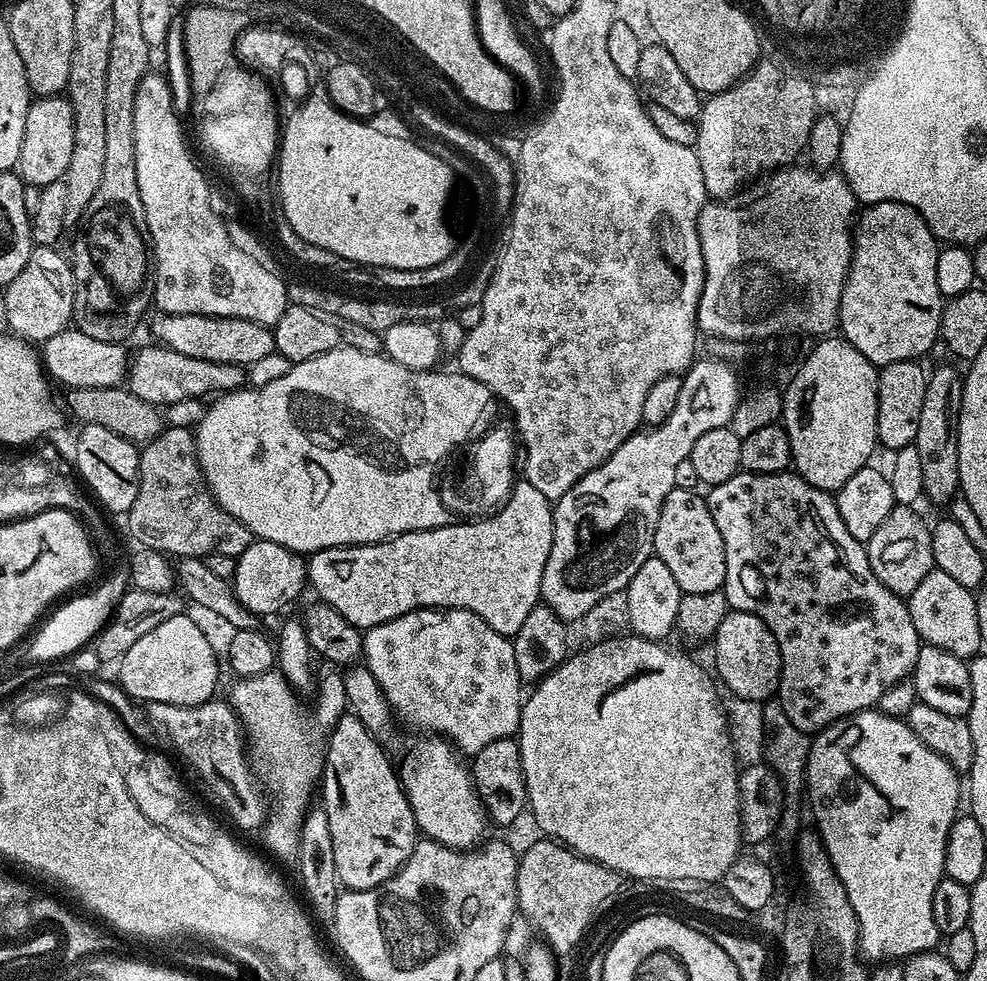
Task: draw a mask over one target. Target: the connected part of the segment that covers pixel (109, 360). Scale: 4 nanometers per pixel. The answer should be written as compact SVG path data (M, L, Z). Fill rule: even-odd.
M69 326L54 334L54 338L43 341L42 363L45 373L55 383L57 380L58 383L65 384L65 389L114 388L123 385L128 374L130 352L124 346L115 340L90 338L90 334L82 334L79 328Z

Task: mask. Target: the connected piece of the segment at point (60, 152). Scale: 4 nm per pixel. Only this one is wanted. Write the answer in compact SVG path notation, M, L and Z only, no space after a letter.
M63 95L33 99L26 114L26 130L22 134L22 150L15 171L25 185L45 188L50 182L63 180L70 166L70 150L74 150L74 110Z

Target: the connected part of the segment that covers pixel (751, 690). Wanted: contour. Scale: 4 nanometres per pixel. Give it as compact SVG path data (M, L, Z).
M729 611L726 618L722 618L722 626L718 626L714 637L716 644L716 672L715 675L730 686L730 690L738 698L752 699L761 702L767 702L777 695L780 686L780 671L782 670L782 654L778 650L778 642L774 634L758 618L749 612Z

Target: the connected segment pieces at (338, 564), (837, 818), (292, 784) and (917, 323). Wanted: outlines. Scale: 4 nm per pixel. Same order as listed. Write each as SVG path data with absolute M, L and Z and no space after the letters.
M520 478L515 481L512 492L501 507L498 507L491 514L485 515L485 520L476 520L473 524L456 524L449 522L441 528L431 528L421 532L403 532L400 536L393 536L391 540L381 540L378 544L353 544L350 548L327 548L321 552L311 553L307 557L308 584L317 592L319 599L325 604L334 606L346 622L350 622L355 628L367 630L378 626L382 622L390 622L402 614L412 612L416 608L461 608L470 610L486 622L498 634L512 638L521 629L522 622L529 617L530 612L541 603L540 587L542 586L542 574L546 570L546 558L550 558L550 546L552 545L552 510L553 505L543 496L530 482Z
M868 708L864 712L856 712L852 716L843 716L841 720L836 720L811 737L808 745L808 765L804 768L804 784L806 785L806 792L808 788L808 804L812 807L812 816L816 819L815 831L830 858L834 874L838 874L838 878L842 882L850 906L854 906L854 914L860 931L858 936L859 955L865 961L903 962L909 956L916 956L920 952L933 951L942 940L942 934L938 930L938 922L934 922L934 890L938 890L938 882L945 879L946 842L950 834L950 826L955 822L958 813L961 811L961 773L957 772L956 767L946 758L942 758L937 752L930 750L930 746L926 746L926 742L922 742L922 738L918 738L916 731L909 726L907 719L887 716L876 708Z
M278 670L257 676L245 676L235 681L230 703L246 733L250 763L261 781L269 780L274 788L274 808L262 826L267 848L280 858L293 859L300 841L301 823L310 806L310 794L322 772L322 753L328 733L345 715L348 699L344 677L339 671L325 678L315 689L316 705L307 712L299 704L298 693Z
M902 202L870 204L859 213L852 234L852 261L840 299L838 332L871 364L919 361L932 343L937 343L946 303L935 277L940 251L922 214Z

